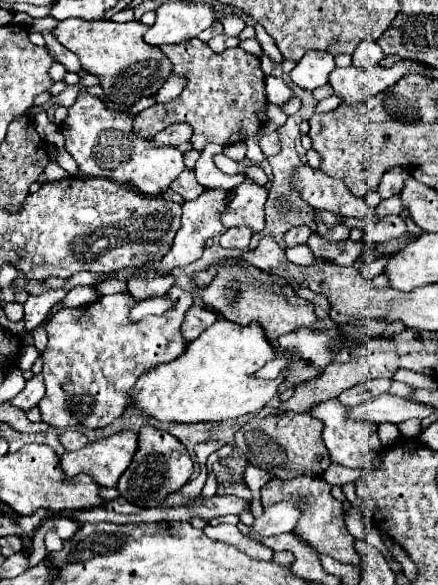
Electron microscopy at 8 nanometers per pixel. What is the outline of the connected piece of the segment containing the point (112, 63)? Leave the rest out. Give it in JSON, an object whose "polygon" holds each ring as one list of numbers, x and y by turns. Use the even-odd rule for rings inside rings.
{"polygon":[[79,18,61,20,53,36,63,44,67,50,75,52,81,60,81,68,89,74,99,78,99,86,103,88,105,96,113,104,131,106,145,96,153,96,159,86,171,76,169,74,169,58,155,46,149,46,143,40,147,26,133,20,127,24,117,24,111,20,101,22,81,22]]}

